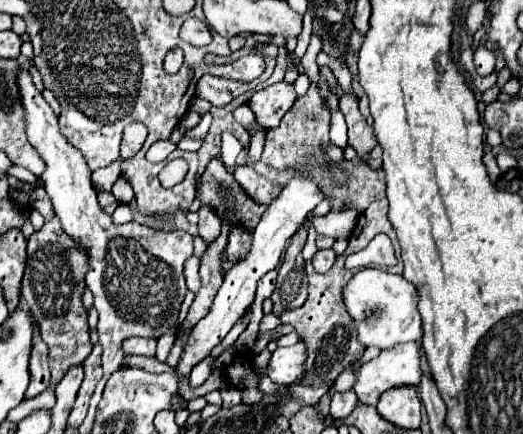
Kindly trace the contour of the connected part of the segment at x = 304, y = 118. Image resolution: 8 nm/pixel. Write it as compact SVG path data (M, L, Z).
M312 34L310 43L305 55L301 58L301 65L305 69L306 75L310 79L309 92L303 98L297 98L295 106L283 116L279 128L273 128L267 132L265 148L261 154L261 160L275 166L277 170L299 170L301 164L313 160L313 158L325 158L325 154L319 150L321 144L329 144L329 108L325 108L317 85L319 81L319 66L316 63L316 57L321 52L322 40L319 36Z

